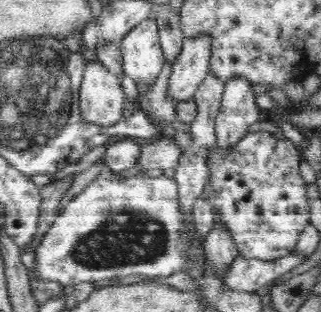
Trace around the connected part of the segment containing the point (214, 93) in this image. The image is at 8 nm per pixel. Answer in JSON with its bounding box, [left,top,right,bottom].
[175,72,224,222]

